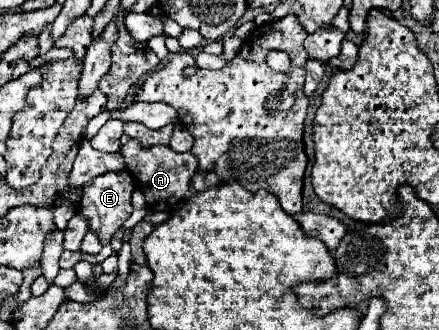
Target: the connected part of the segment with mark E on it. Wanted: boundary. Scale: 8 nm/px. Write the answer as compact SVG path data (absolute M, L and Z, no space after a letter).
M109 171L105 175L99 175L97 179L91 179L85 183L83 187L83 195L81 201L77 203L77 211L87 215L87 223L89 223L89 231L93 231L101 245L107 245L113 237L113 233L117 229L121 229L121 225L129 219L133 207L131 207L131 195L133 195L135 183L133 177L129 175L129 171Z

